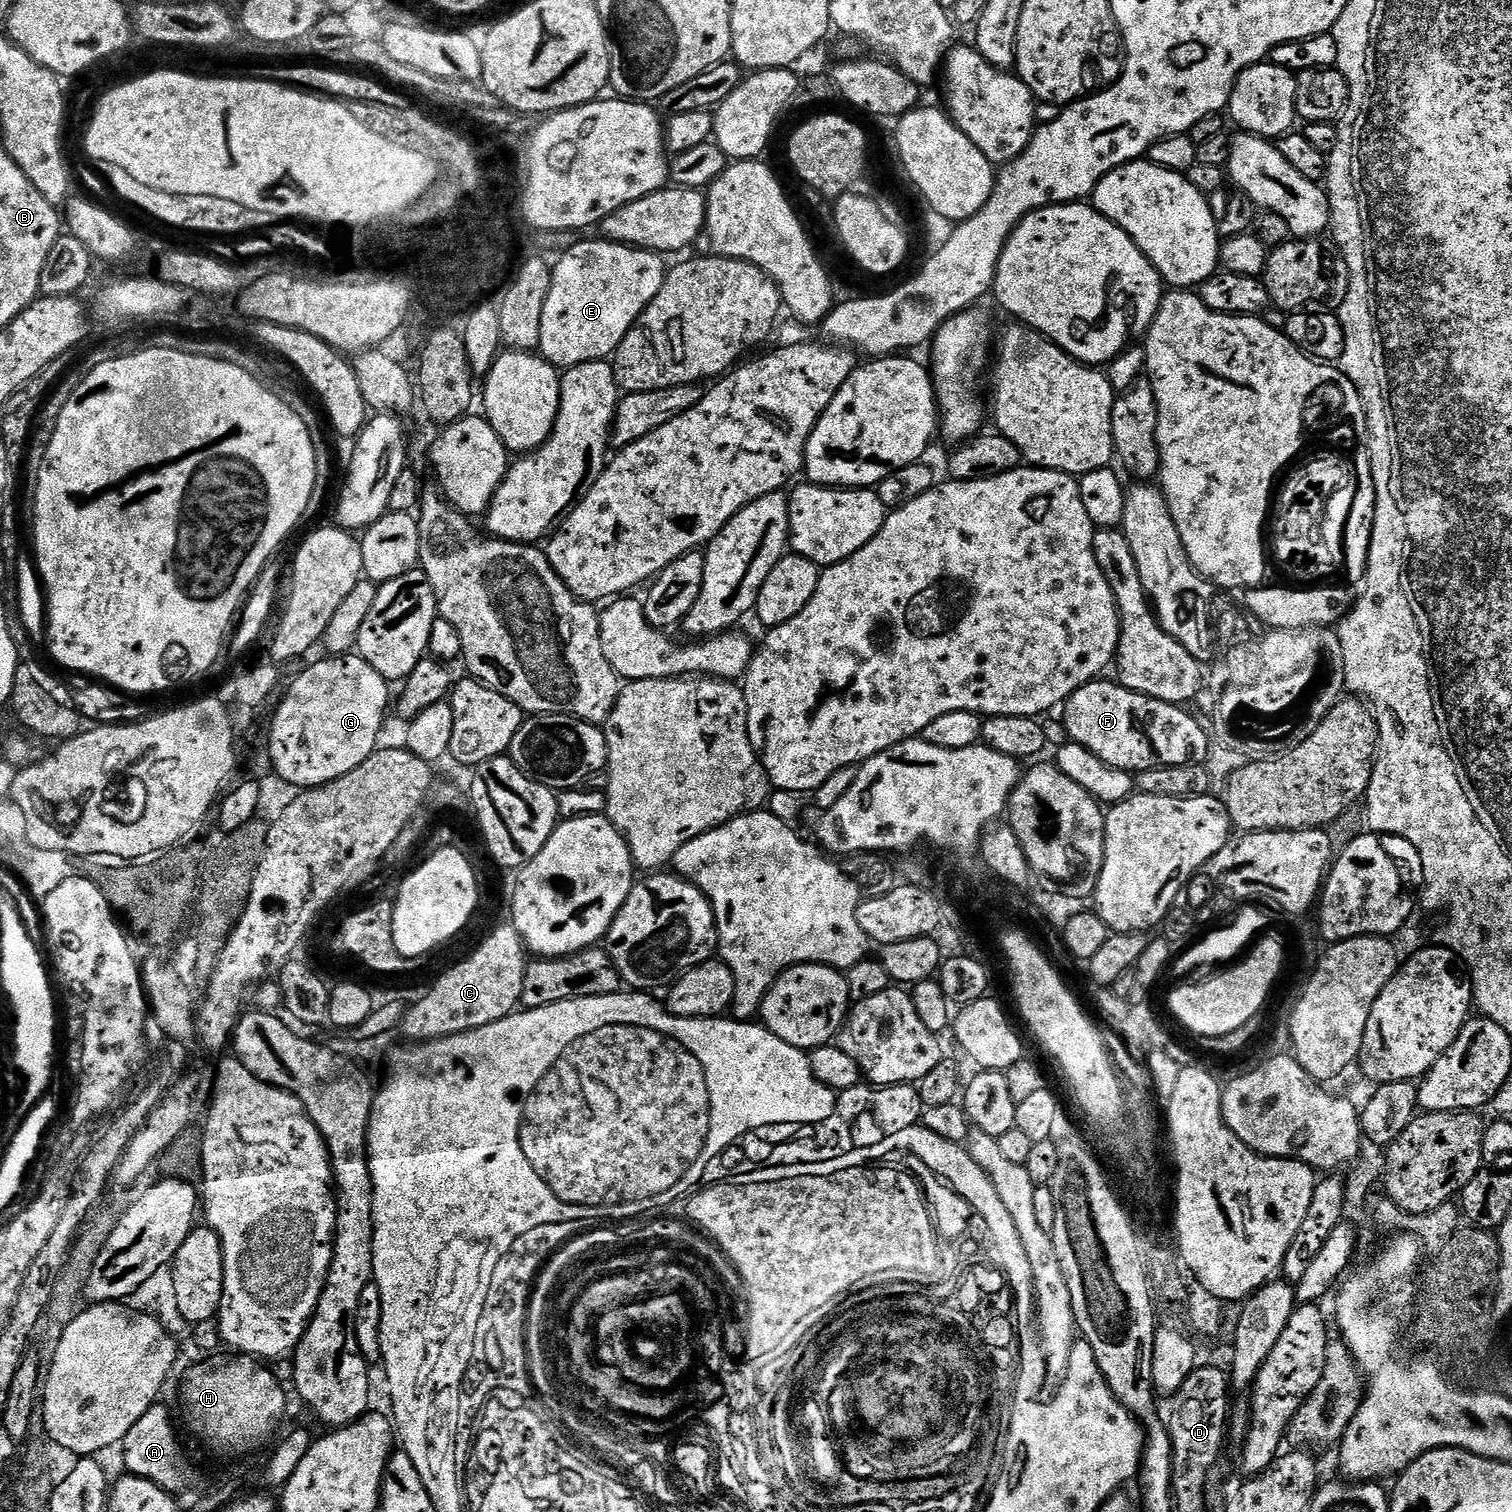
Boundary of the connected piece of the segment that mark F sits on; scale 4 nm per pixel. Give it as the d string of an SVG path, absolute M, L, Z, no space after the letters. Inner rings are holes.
M1097 678L1092 681L1092 683L1087 684L1086 686L1082 686L1079 688L1074 695L1069 698L1069 700L1064 701L1062 705L1062 713L1064 712L1064 728L1066 731L1068 731L1067 739L1071 741L1071 743L1077 744L1078 746L1086 746L1086 750L1090 750L1090 754L1094 754L1098 758L1102 758L1102 762L1106 762L1106 766L1112 766L1114 768L1117 768L1118 770L1122 772L1130 772L1133 774L1139 774L1141 772L1149 772L1151 768L1155 767L1172 767L1174 765L1188 765L1188 764L1194 764L1194 765L1201 765L1202 763L1205 763L1207 761L1209 751L1212 747L1211 740L1208 740L1209 733L1207 732L1207 729L1203 728L1200 724L1199 719L1194 716L1190 716L1186 711L1187 709L1179 709L1177 712L1179 712L1178 715L1175 716L1174 722L1175 724L1171 724L1171 716L1168 715L1169 712L1172 712L1171 705L1162 703L1159 700L1156 699L1150 699L1148 696L1143 696L1142 694L1138 694L1137 692L1131 692L1130 689L1124 687L1123 684L1119 682L1113 682L1113 684L1107 684L1107 679L1104 678ZM1146 720L1150 720L1152 722L1156 722L1156 730L1157 732L1150 732L1146 734L1144 732L1144 728L1142 725L1140 725L1140 722L1144 722Z

